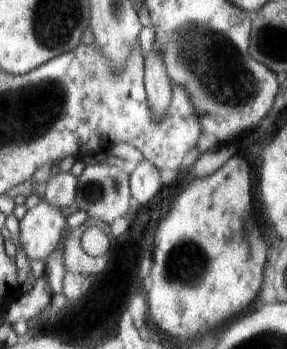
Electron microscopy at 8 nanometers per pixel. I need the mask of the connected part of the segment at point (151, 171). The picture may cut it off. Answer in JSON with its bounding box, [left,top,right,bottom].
[131,159,165,204]

